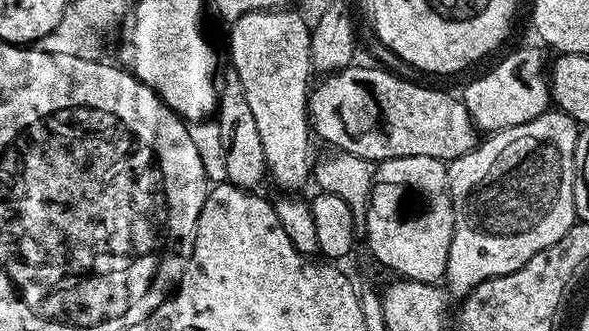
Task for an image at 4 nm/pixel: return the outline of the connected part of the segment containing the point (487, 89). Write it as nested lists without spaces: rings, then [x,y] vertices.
[[[518,50],[515,54],[508,55],[499,66],[492,67],[487,74],[472,79],[467,84],[466,91],[461,91],[460,97],[472,116],[475,127],[482,132],[503,130],[504,128],[512,128],[516,124],[524,124],[528,120],[536,120],[552,106],[550,80],[549,77],[544,76],[544,66],[542,70],[541,52],[538,50]]]

